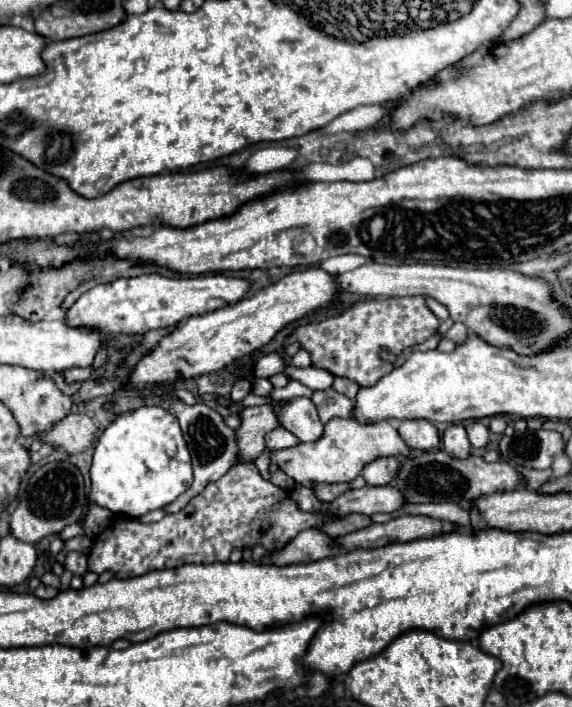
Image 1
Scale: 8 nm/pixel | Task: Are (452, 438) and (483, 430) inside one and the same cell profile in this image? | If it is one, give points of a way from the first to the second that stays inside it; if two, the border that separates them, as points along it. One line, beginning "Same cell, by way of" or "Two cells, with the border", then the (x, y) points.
Two cells, with the border (464, 423), (466, 434), (468, 435), (469, 441), (471, 442), (471, 445), (474, 448)

